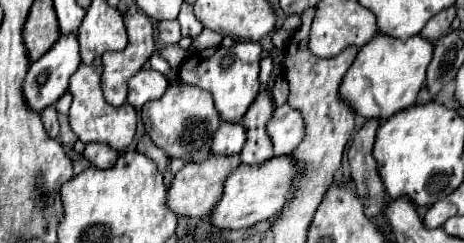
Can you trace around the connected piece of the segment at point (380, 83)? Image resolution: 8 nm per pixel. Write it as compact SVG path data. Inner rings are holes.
M375 35L367 45L359 49L359 55L341 83L341 99L353 107L363 119L387 121L391 115L413 107L419 89L425 83L425 71L433 57L433 43L421 35L399 41L387 35Z

